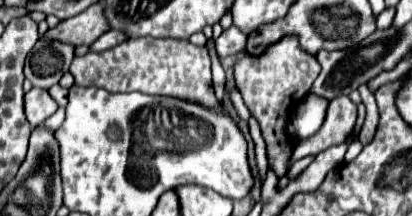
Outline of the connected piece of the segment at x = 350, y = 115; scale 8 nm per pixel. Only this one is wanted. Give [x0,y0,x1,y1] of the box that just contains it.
[291,96,357,162]

